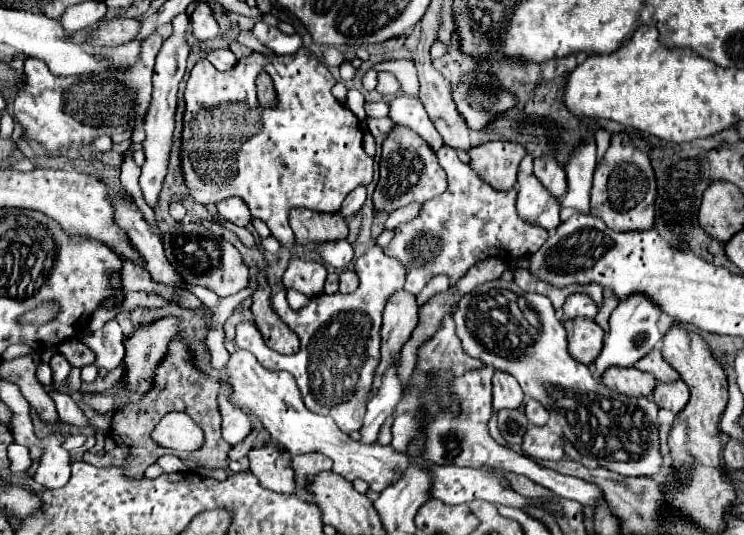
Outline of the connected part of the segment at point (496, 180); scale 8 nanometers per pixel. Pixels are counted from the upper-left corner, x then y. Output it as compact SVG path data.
M486 142L468 150L470 168L492 188L510 190L516 184L520 160L526 156L524 146L516 142Z

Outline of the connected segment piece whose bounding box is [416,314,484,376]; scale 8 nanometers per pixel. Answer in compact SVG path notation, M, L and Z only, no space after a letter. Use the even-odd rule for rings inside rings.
M446 314L432 338L420 344L416 354L416 370L452 370L452 376L462 376L466 370L484 366L480 360L470 358L454 332L454 322Z

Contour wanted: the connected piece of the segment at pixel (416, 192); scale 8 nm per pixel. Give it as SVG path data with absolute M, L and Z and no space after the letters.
M394 126L390 136L382 144L380 160L380 180L372 194L372 208L376 214L392 214L412 202L424 204L426 200L442 194L446 190L446 174L438 166L432 148L416 132L404 126Z

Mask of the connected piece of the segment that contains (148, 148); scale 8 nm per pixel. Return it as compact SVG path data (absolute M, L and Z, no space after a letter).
M178 14L172 20L173 34L162 44L158 56L156 56L156 66L154 66L154 76L152 76L152 102L148 108L148 114L144 116L144 132L146 138L142 142L146 162L142 166L140 174L140 188L146 204L150 208L158 206L162 182L168 174L168 160L170 160L170 150L172 150L172 134L174 134L174 114L176 114L176 100L178 100L178 84L184 76L186 70L186 58L188 58L188 46L186 46L186 34L188 34L188 16Z

